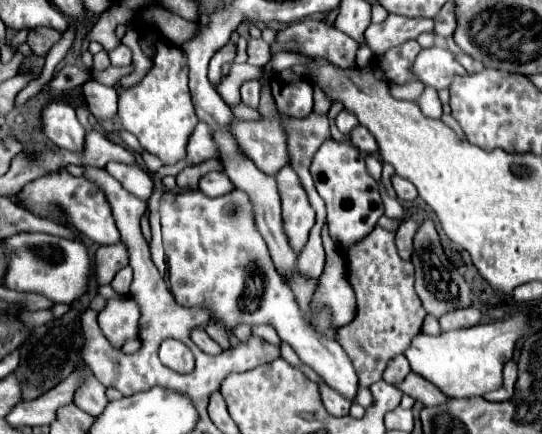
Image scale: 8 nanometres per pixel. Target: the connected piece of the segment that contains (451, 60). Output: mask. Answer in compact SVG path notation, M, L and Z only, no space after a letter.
M433 46L417 54L413 72L423 84L441 90L449 88L455 74L465 74L465 68L457 62L457 58L449 48Z

